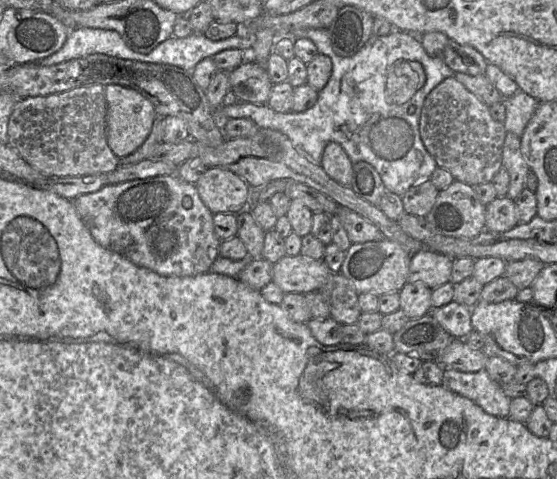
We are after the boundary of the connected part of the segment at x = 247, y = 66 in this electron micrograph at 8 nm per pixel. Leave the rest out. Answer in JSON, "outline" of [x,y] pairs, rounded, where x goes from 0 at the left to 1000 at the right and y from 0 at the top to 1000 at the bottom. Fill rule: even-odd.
{"outline":[[[452,123],[411,148],[413,188],[429,213],[479,217],[490,173],[474,140]]]}

